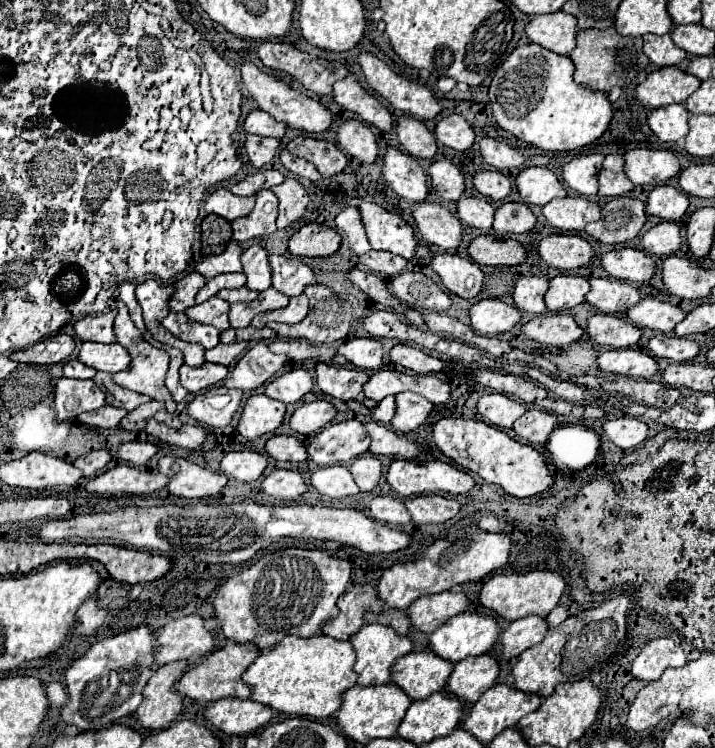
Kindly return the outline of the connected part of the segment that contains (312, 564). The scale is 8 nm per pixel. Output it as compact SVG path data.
M281 549L261 557L255 565L243 569L241 573L229 577L217 589L213 601L215 617L221 621L221 633L225 639L235 643L255 643L261 651L271 651L285 635L313 637L321 627L337 617L337 597L345 591L351 577L351 565L343 559L331 557L319 549Z

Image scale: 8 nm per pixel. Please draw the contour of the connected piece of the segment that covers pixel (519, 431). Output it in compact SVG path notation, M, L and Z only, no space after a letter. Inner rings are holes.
M529 409L525 411L525 415L521 415L515 425L513 425L513 433L519 439L525 439L533 445L541 445L549 439L551 431L559 425L557 417L547 413L547 411L539 411L539 409Z

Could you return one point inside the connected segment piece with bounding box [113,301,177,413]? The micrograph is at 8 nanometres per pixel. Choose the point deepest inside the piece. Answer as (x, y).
(146, 374)

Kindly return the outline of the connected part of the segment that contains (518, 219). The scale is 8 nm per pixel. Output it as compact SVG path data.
M503 203L495 213L493 231L497 235L527 233L535 227L535 223L537 223L537 219L527 205L523 205L523 203Z

